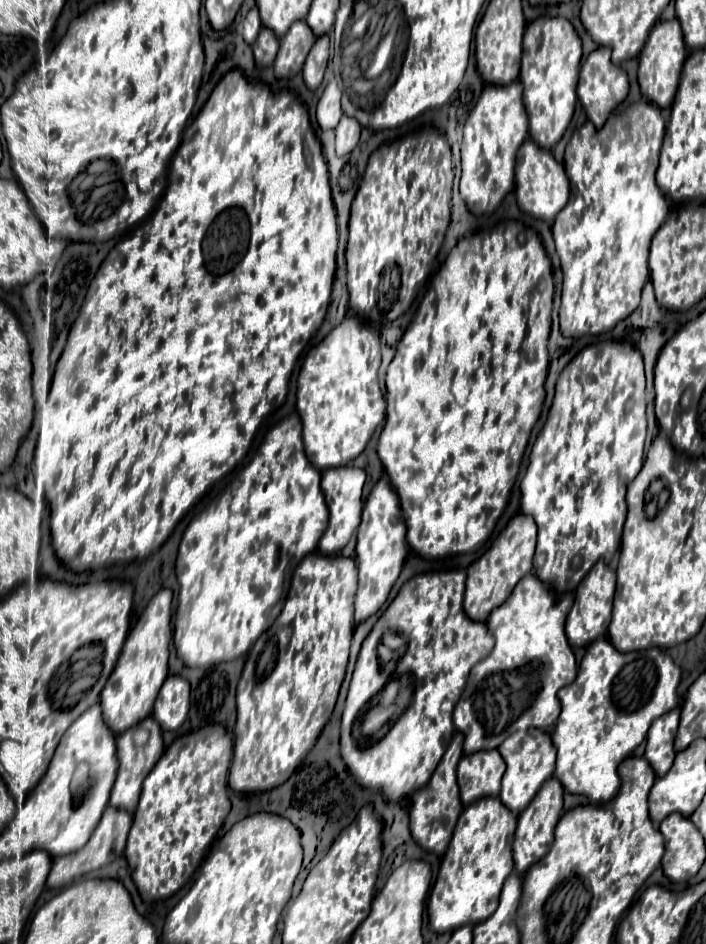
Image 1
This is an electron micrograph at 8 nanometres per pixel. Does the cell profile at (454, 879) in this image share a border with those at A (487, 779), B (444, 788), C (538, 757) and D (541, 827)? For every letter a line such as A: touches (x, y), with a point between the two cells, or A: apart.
A: touches (479, 799)
B: touches (453, 832)
C: touches (507, 807)
D: touches (512, 844)

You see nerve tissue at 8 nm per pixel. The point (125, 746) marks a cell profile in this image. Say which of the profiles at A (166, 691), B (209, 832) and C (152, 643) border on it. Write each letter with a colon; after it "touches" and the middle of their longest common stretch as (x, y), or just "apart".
A: touches (156, 723)
B: touches (142, 784)
C: touches (134, 725)

